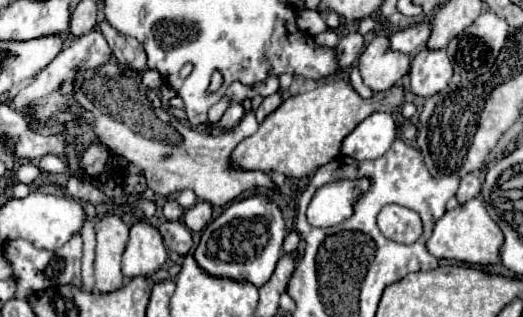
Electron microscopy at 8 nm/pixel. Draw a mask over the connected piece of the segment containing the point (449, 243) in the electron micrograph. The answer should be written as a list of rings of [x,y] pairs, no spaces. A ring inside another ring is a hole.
[[[471,199],[467,205],[459,205],[453,211],[447,211],[433,229],[431,239],[427,241],[427,249],[437,259],[453,259],[469,265],[495,265],[501,261],[499,249],[503,245],[503,231],[497,227],[497,223],[489,217],[485,211],[485,205],[481,199]]]

